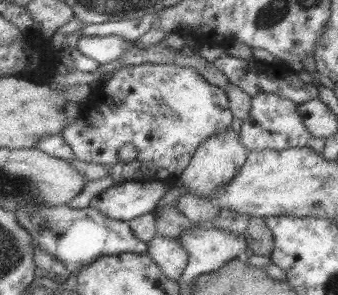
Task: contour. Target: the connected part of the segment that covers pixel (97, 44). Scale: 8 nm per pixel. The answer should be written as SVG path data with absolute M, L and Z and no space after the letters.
M85 36L77 41L76 48L101 65L117 60L131 43L122 36Z

